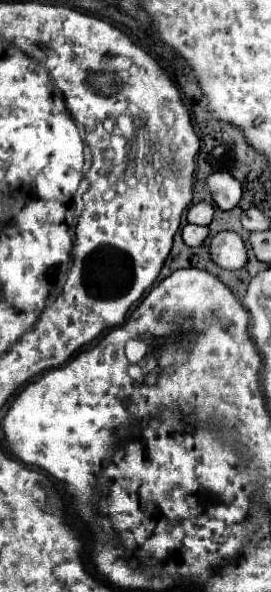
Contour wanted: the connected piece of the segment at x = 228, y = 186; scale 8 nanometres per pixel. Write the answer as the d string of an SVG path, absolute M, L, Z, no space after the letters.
M217 171L207 177L207 189L221 211L231 211L241 201L241 183L227 171Z

